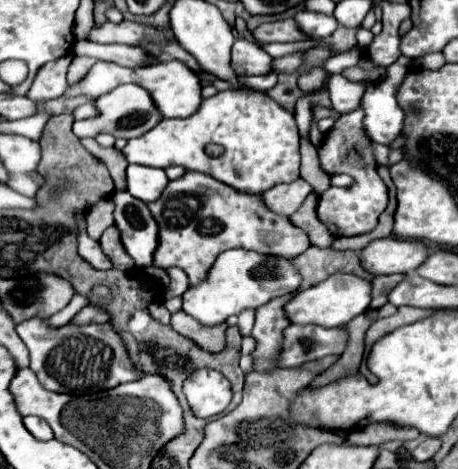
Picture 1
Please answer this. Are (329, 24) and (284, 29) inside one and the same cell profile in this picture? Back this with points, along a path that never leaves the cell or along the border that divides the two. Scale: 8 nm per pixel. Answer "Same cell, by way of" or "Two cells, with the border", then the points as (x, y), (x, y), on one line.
Two cells, with the border (294, 18), (297, 21), (298, 27), (303, 32), (305, 32), (306, 35), (312, 36), (312, 39)

